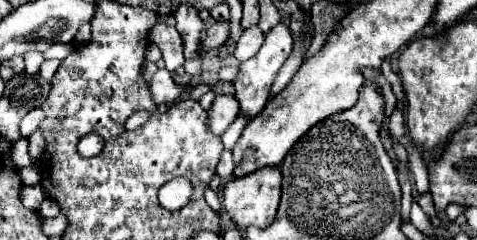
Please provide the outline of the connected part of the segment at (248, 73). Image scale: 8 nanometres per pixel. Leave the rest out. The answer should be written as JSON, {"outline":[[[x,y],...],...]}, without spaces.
{"outline":[[[282,21],[282,23],[278,23],[276,27],[272,27],[266,33],[266,39],[264,39],[264,45],[260,47],[260,51],[252,59],[248,59],[248,61],[244,61],[240,65],[238,77],[234,81],[234,91],[236,91],[236,97],[240,101],[240,113],[244,113],[244,115],[258,115],[264,109],[264,105],[266,105],[266,101],[270,97],[270,87],[272,87],[280,67],[286,63],[288,55],[292,53],[292,47],[294,47],[292,31]]]}

